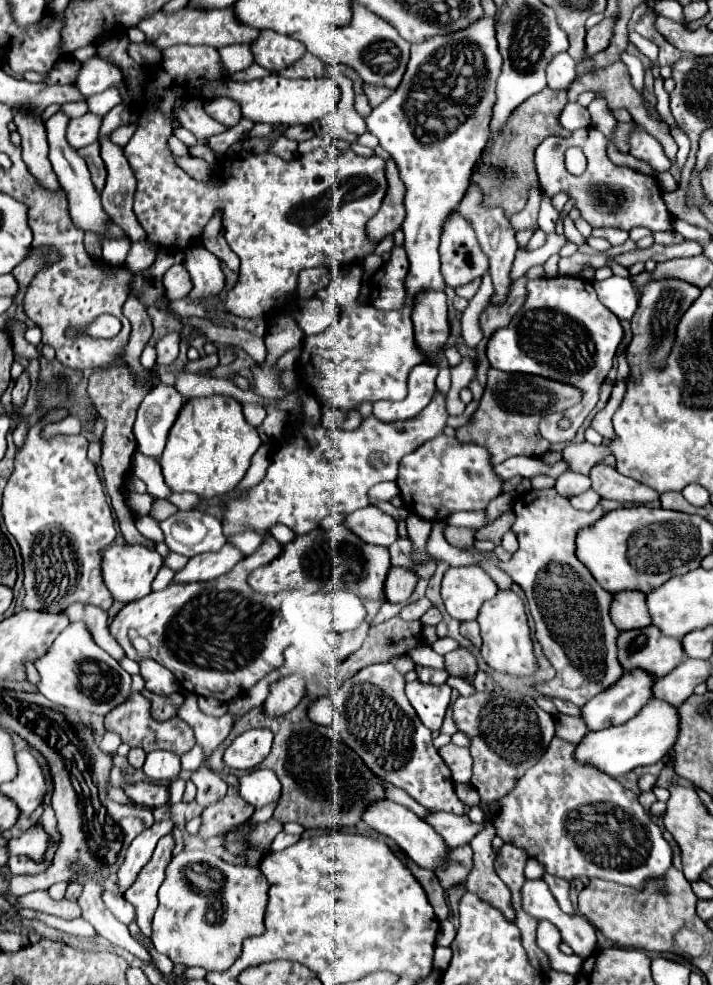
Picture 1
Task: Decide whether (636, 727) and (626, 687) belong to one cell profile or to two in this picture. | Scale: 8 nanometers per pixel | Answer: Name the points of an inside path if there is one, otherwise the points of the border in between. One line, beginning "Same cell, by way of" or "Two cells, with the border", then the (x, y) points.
Two cells, with the border (588, 731), (605, 730), (605, 728), (610, 728), (611, 726), (625, 724), (652, 697)

